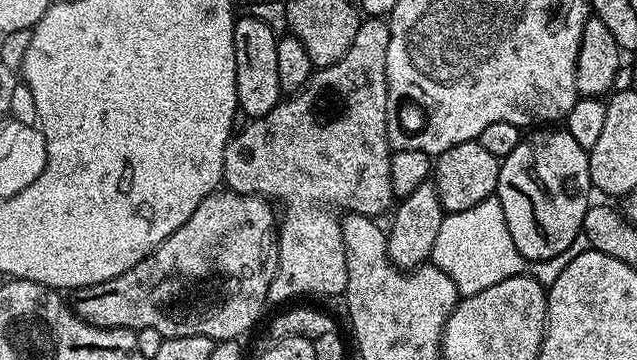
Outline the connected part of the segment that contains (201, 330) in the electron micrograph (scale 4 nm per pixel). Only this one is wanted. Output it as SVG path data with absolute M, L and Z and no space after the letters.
M217 189L205 197L202 205L198 205L198 209L194 209L194 213L190 213L187 221L177 231L170 233L170 237L166 237L166 241L162 241L162 245L158 245L158 249L154 249L146 258L138 261L138 265L134 265L134 269L126 269L126 273L122 273L118 277L110 277L110 281L102 281L98 285L75 288L73 295L76 296L71 296L70 306L76 316L95 327L126 327L129 331L134 332L142 329L158 329L158 333L162 333L165 339L210 337L213 341L239 340L240 335L246 334L259 321L260 314L263 313L264 307L266 308L268 303L268 290L272 288L272 278L276 276L280 240L278 238L278 215L272 210L274 210L273 204L259 195L244 195L241 191Z

